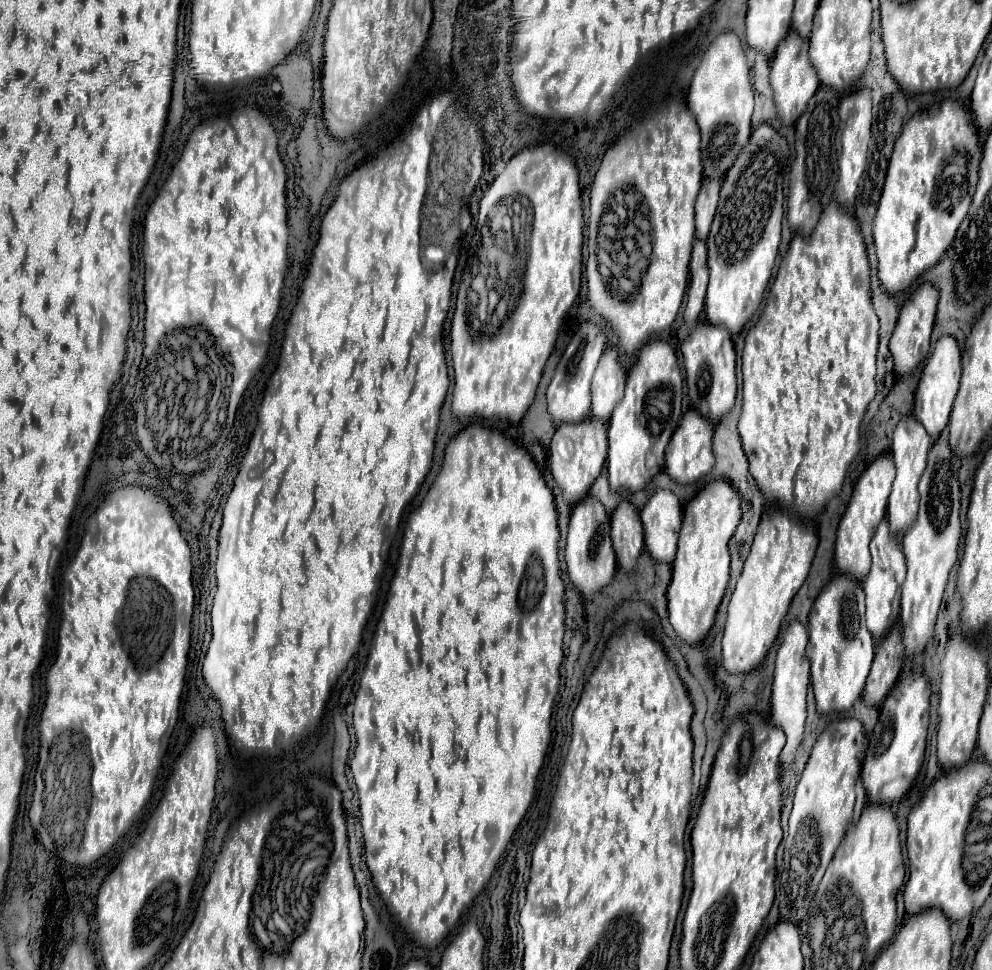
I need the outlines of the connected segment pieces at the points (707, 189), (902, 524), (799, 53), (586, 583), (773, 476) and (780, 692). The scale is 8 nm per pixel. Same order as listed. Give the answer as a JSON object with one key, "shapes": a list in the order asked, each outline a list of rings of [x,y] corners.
{"shapes":[[[[703,180],[703,186],[699,190],[697,202],[695,202],[695,236],[705,240],[715,216],[717,200],[719,200],[719,180]]],[[[909,414],[905,418],[901,418],[893,430],[893,460],[897,466],[897,476],[891,488],[891,496],[889,496],[889,504],[887,504],[887,520],[891,524],[891,532],[895,534],[903,534],[907,532],[907,528],[911,526],[911,520],[915,520],[917,516],[917,504],[919,504],[919,494],[917,494],[917,482],[923,474],[925,468],[925,460],[927,460],[927,450],[933,444],[931,436],[923,430],[923,426]]],[[[791,30],[783,38],[783,44],[779,44],[775,58],[771,62],[771,88],[775,92],[775,108],[781,122],[787,126],[793,126],[795,120],[805,112],[809,98],[815,94],[819,86],[815,66],[811,64],[809,56],[805,58],[805,48],[807,48],[807,42],[795,30]]],[[[591,496],[577,502],[571,510],[571,522],[569,522],[569,536],[567,536],[567,548],[565,548],[565,560],[567,560],[567,574],[573,582],[573,586],[585,596],[593,598],[599,594],[603,586],[607,586],[615,574],[617,562],[615,552],[611,546],[611,526],[609,516],[603,504]]],[[[831,200],[827,208],[823,210],[823,216],[819,218],[819,224],[815,226],[815,232],[811,236],[795,234],[787,254],[781,260],[779,272],[775,276],[775,282],[769,290],[767,304],[763,308],[763,314],[759,322],[747,332],[745,348],[741,356],[741,372],[743,372],[743,410],[739,418],[739,436],[743,440],[743,450],[749,458],[749,470],[755,482],[759,484],[759,490],[763,492],[765,500],[769,504],[779,504],[803,518],[815,518],[815,514],[835,496],[841,492],[845,472],[851,464],[851,460],[859,452],[859,424],[863,420],[863,414],[869,406],[869,402],[875,396],[875,356],[877,356],[877,344],[879,344],[879,320],[871,306],[871,286],[869,286],[869,262],[865,252],[865,242],[859,230],[857,220],[837,202]]],[[[795,620],[789,624],[775,660],[775,680],[773,680],[773,696],[771,696],[771,720],[775,726],[783,728],[787,736],[787,744],[781,752],[781,764],[791,766],[793,758],[797,754],[797,748],[803,740],[803,726],[805,726],[805,696],[809,686],[809,658],[805,654],[807,646],[807,628]]]]}

